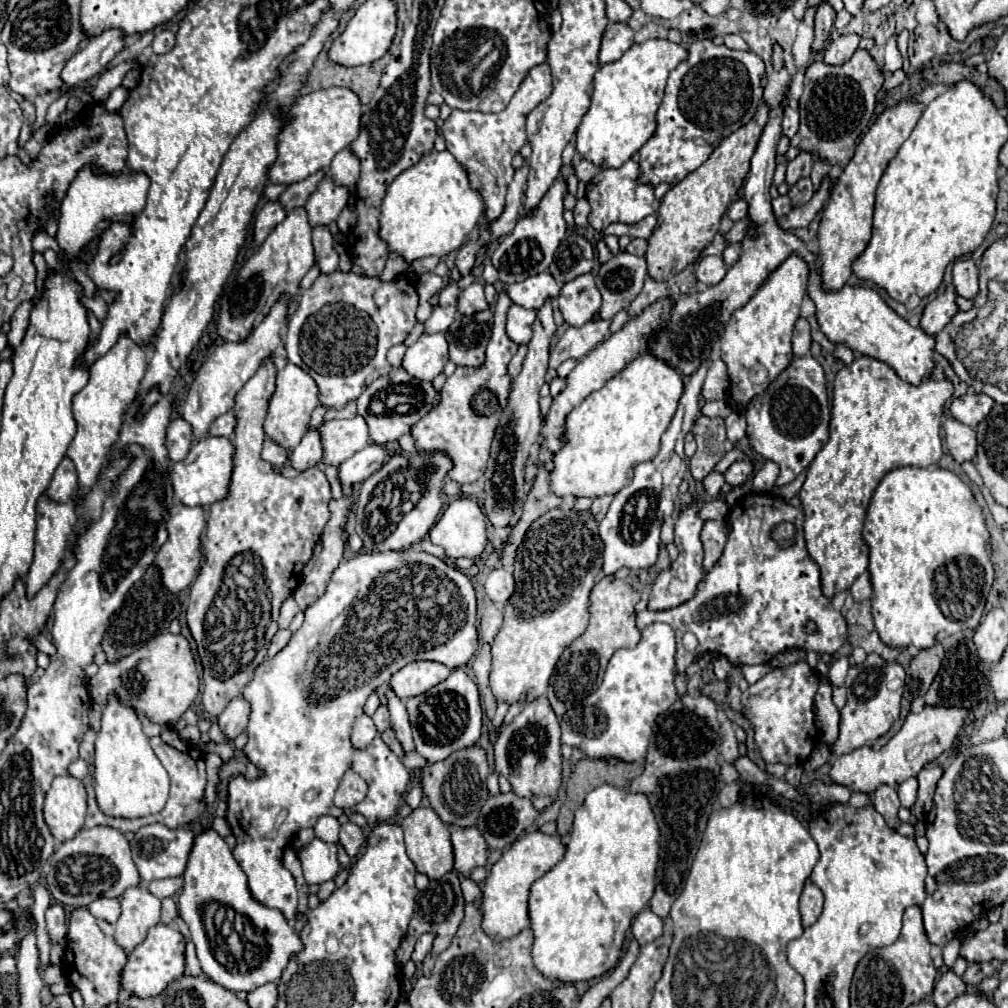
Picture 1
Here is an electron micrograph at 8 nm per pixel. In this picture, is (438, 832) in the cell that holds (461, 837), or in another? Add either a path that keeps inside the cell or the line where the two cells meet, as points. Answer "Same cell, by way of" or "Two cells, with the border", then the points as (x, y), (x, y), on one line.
Two cells, with the border (448, 825), (451, 834), (451, 841), (454, 853), (454, 870)

